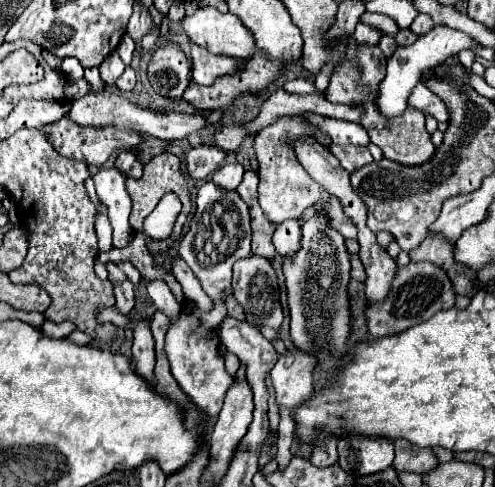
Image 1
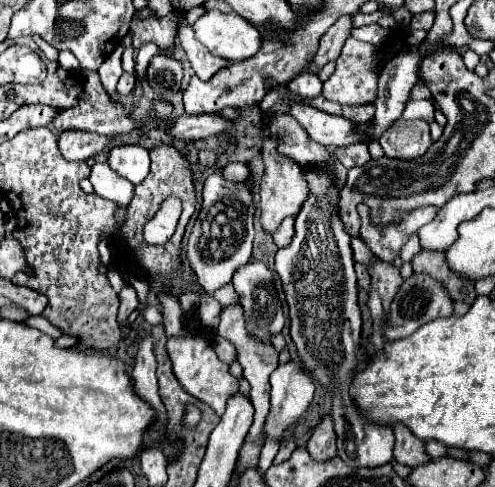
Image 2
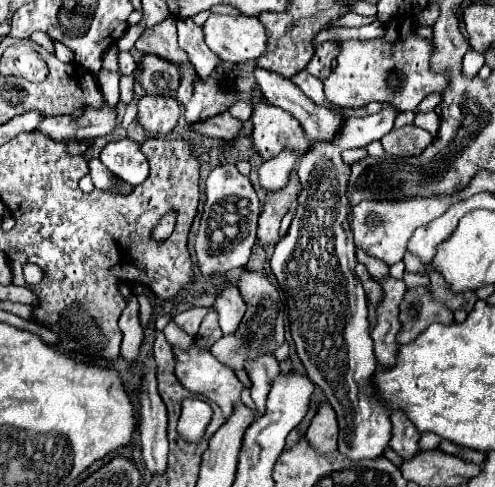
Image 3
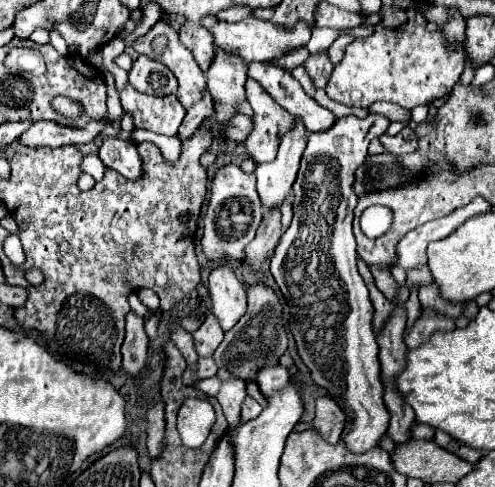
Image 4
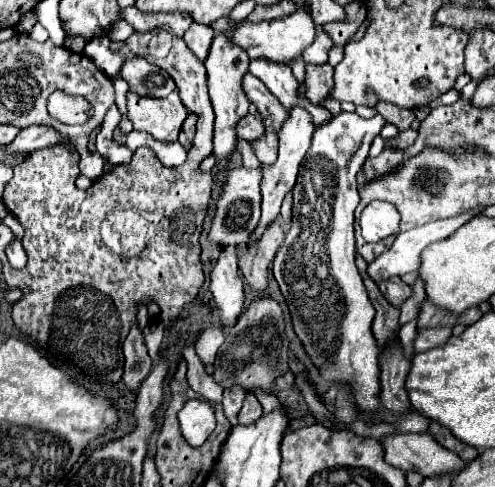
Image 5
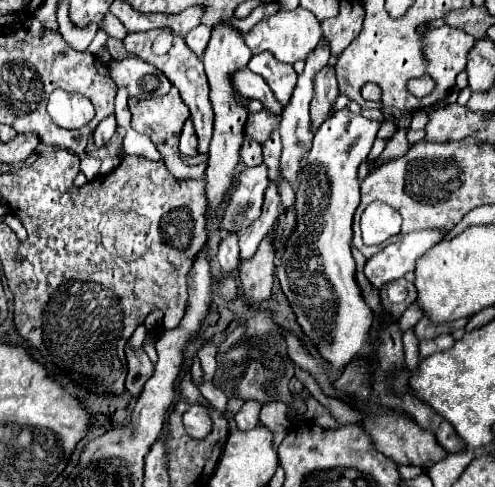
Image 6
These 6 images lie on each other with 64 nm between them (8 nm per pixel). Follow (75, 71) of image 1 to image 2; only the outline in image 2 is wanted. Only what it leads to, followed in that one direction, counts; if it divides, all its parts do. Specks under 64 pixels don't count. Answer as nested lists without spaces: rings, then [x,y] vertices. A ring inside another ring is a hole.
[[[62,50],[60,56],[58,56],[58,62],[60,62],[62,68],[68,68],[68,70],[80,70],[78,60],[76,60],[76,56],[74,56],[70,50]]]

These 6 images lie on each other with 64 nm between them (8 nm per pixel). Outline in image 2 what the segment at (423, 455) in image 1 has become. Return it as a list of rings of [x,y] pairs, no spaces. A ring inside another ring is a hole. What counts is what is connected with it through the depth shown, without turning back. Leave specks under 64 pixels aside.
[[[396,424],[394,426],[394,458],[406,466],[418,466],[422,462],[428,460],[426,452],[424,452],[424,442],[416,436],[412,436],[410,428],[404,424]]]

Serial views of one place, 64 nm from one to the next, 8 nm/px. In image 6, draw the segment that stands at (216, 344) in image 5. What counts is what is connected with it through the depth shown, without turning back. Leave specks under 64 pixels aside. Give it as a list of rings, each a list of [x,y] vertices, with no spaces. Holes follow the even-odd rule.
[[[206,344],[200,348],[198,352],[200,364],[202,364],[202,372],[206,380],[214,378],[214,370],[216,370],[216,346],[214,344]]]

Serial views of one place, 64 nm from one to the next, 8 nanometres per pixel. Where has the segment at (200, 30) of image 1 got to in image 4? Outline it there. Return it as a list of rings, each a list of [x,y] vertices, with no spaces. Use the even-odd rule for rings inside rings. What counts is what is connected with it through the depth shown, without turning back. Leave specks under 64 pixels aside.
[[[248,16],[246,20],[228,24],[228,22],[218,22],[214,28],[210,28],[210,32],[214,34],[214,46],[224,48],[228,54],[238,54],[242,56],[246,62],[272,62],[274,58],[286,56],[302,46],[308,44],[312,28],[304,22],[298,20],[294,26],[278,26],[272,22],[264,22],[264,20],[256,20],[252,16]]]

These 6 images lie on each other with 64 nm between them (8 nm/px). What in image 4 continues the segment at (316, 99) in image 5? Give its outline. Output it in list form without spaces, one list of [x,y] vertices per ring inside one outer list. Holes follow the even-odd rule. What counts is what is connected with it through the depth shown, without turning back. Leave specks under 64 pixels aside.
[[[310,56],[306,62],[304,62],[304,68],[308,72],[308,76],[312,78],[312,84],[316,88],[324,88],[330,80],[330,74],[332,74],[332,64],[328,60],[328,56]]]

